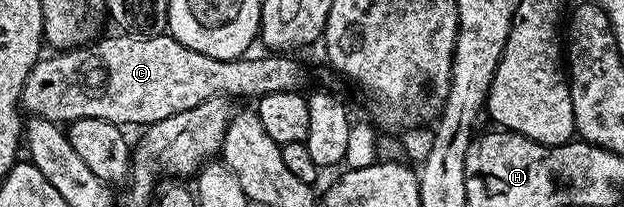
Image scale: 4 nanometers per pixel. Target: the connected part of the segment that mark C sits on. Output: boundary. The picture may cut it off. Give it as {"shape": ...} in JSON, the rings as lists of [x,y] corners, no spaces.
{"shape":[[[116,32],[113,38],[104,38],[101,42],[96,40],[91,44],[77,46],[75,50],[56,52],[51,56],[53,58],[41,57],[36,63],[26,80],[20,100],[23,109],[31,117],[45,118],[57,124],[93,118],[112,122],[121,128],[147,128],[170,116],[178,116],[190,108],[198,108],[198,104],[211,98],[229,96],[233,99],[259,100],[274,92],[299,91],[304,82],[304,70],[292,59],[295,57],[272,52],[267,55],[269,58],[245,56],[223,62],[214,60],[214,56],[202,56],[202,52],[194,52],[194,48],[186,48],[186,44],[167,32],[149,38],[144,34]]]}

